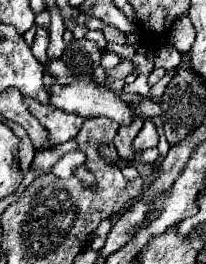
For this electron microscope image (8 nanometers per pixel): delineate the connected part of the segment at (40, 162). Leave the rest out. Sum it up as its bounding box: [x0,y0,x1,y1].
[33,140,77,176]

